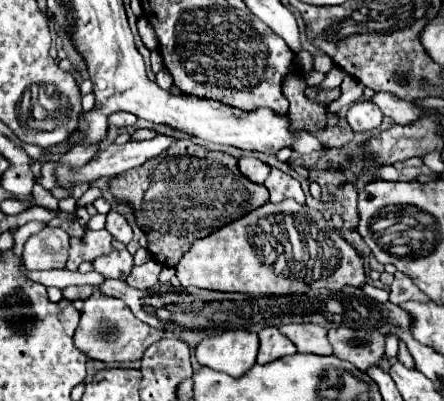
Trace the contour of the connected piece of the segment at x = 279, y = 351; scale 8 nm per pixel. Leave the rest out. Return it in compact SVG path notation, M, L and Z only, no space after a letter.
M263 328L259 332L259 340L261 340L261 346L257 354L257 364L269 364L297 352L295 344L291 344L291 340L287 340L285 336L281 336L277 328Z

